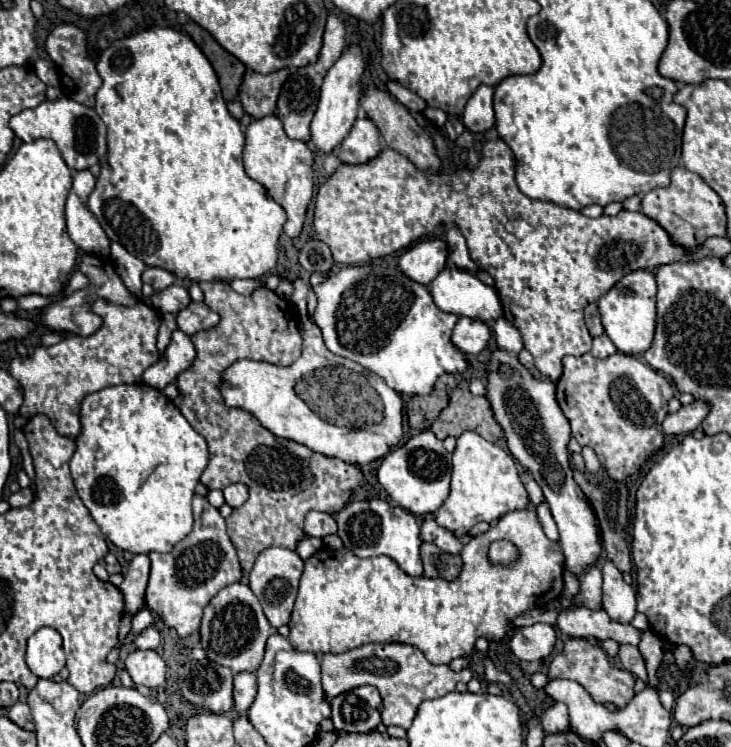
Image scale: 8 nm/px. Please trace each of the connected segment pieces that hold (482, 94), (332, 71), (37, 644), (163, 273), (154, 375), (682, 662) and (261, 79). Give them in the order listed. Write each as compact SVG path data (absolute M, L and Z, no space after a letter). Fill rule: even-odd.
M480 85L476 89L476 93L470 97L470 101L464 109L464 115L462 115L462 121L468 131L482 133L494 125L496 113L494 113L492 101L494 101L494 87Z
M348 45L342 51L340 59L328 69L328 75L324 77L324 83L322 83L318 109L316 109L316 115L314 115L312 125L310 125L312 143L314 143L318 153L330 153L348 135L348 131L356 119L360 99L362 99L362 75L364 75L364 71L366 71L366 61L364 61L362 49L358 45Z
M52 627L38 629L28 639L26 663L30 671L40 679L52 679L66 665L62 651L62 637Z
M148 267L148 269L142 273L142 281L144 281L144 283L150 283L154 289L162 291L164 287L170 287L170 285L176 281L176 277L174 277L170 271L166 271L166 269Z
M180 329L172 333L172 341L168 349L164 351L162 359L154 363L150 369L144 373L144 381L154 387L154 389L164 389L168 383L172 383L180 371L186 371L192 367L196 359L196 349L194 343L188 335L184 335Z
M676 645L674 647L674 657L676 657L676 665L680 669L686 669L688 661L692 659L692 651L688 651L688 647L684 647L684 645Z
M280 69L268 75L250 71L240 87L240 101L244 105L244 111L254 119L262 119L268 113L274 113L280 89L288 75L290 75L288 69Z

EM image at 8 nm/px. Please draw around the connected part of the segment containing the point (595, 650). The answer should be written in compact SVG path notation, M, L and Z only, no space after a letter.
M574 637L564 643L564 651L556 655L554 661L550 663L548 677L578 681L592 695L596 703L614 703L616 707L624 707L634 695L634 675L626 669L618 669L610 665L604 649L598 645L592 645L582 637Z

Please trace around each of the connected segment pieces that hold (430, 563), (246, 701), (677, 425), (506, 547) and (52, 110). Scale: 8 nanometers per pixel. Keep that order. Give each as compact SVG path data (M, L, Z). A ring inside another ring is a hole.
M422 543L420 555L424 563L424 577L440 577L444 581L458 579L462 571L462 559L458 555L448 555L434 543Z
M236 673L234 675L234 709L248 711L256 697L256 673Z
M694 401L690 405L680 407L676 413L668 415L662 423L662 429L666 435L682 435L694 431L702 419L710 413L710 403L708 401Z
M507 540L493 542L488 551L489 560L496 565L512 565L518 558L519 554L516 547Z
M68 97L44 101L34 109L24 109L22 113L10 119L10 127L16 133L16 137L20 137L26 143L34 139L52 139L60 149L66 165L74 171L90 169L92 165L98 165L106 159L106 127L102 119L96 115L94 109L76 103Z

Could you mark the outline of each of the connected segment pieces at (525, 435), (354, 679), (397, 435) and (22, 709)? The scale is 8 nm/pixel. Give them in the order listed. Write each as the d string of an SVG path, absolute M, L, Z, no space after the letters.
M498 317L494 325L494 337L496 337L496 349L488 365L486 399L490 401L494 417L504 431L510 453L540 485L560 531L560 547L566 557L566 567L574 575L578 575L582 573L584 567L596 563L602 543L600 543L600 529L596 515L586 495L574 481L574 473L570 469L570 453L568 453L570 423L562 413L562 409L558 407L554 395L554 383L550 379L536 379L520 363L518 359L518 353L522 351L520 331L504 317Z
M368 643L340 655L322 655L322 687L326 699L360 685L374 685L382 695L382 723L408 729L424 699L436 699L456 689L456 683L470 681L470 671L452 671L448 665L432 665L420 649L404 643Z
M310 317L300 319L300 335L302 335L302 355L288 367L272 365L266 361L238 359L222 371L220 393L226 399L228 407L238 407L250 411L262 427L282 439L292 439L308 449L336 457L340 461L352 465L372 463L386 453L390 453L404 435L402 425L403 400L394 389L390 389L380 375L360 367L356 361L344 359L340 355L332 355L322 341L322 331L312 323Z
M16 703L16 705L12 705L10 711L8 711L8 717L10 717L16 725L34 731L34 721L32 721L32 715L30 715L30 707L28 707L26 703Z

